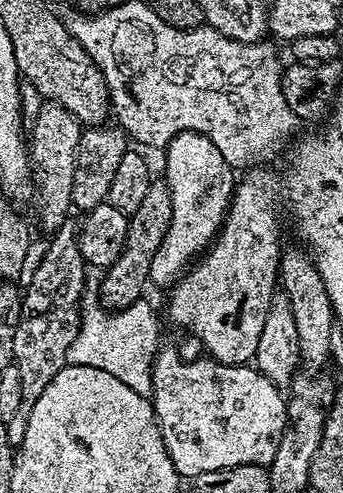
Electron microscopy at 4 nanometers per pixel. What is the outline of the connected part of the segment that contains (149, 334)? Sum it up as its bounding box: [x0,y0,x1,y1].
[67,289,162,397]

